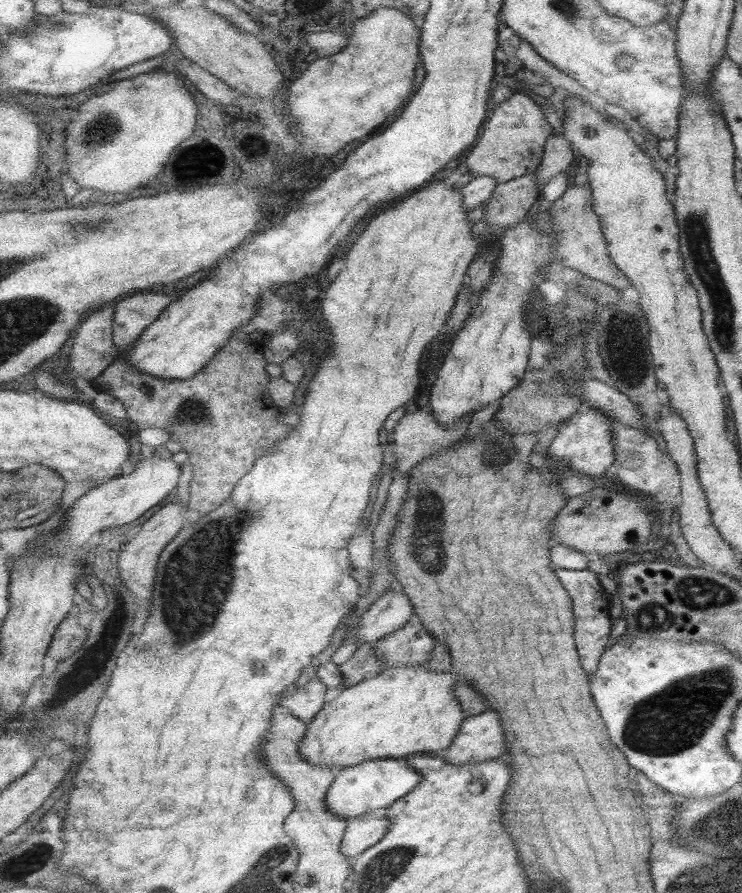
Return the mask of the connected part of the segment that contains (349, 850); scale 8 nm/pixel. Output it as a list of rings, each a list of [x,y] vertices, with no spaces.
[[[366,813],[349,820],[346,828],[346,838],[342,846],[343,854],[358,857],[385,838],[392,822],[388,816],[375,818],[373,813]]]

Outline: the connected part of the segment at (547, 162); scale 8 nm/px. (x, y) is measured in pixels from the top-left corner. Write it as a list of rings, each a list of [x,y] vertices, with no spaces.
[[[553,134],[549,137],[546,144],[545,156],[538,170],[535,172],[540,178],[539,188],[547,184],[553,176],[559,172],[564,172],[569,168],[573,159],[578,157],[574,152],[571,142],[563,134]]]

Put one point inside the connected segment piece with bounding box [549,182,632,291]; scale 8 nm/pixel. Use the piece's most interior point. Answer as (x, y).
(582, 244)

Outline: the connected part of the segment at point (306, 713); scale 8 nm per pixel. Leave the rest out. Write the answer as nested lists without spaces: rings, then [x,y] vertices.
[[[321,680],[309,681],[306,685],[294,689],[294,693],[280,700],[283,711],[289,711],[308,724],[322,710],[327,694],[327,686]]]

